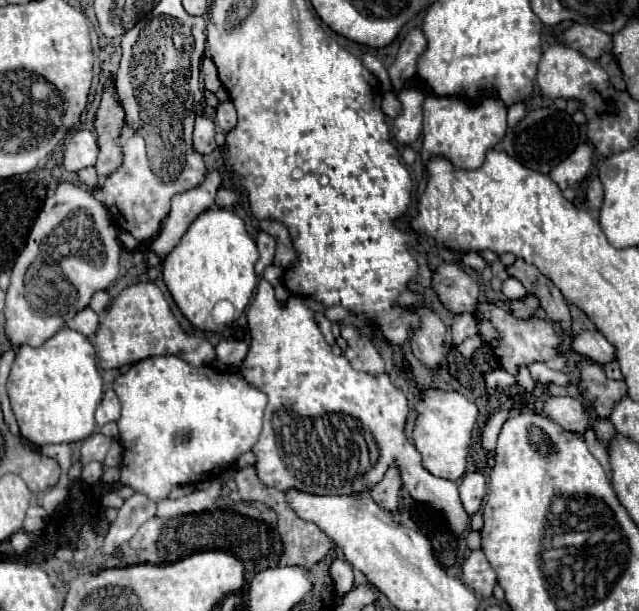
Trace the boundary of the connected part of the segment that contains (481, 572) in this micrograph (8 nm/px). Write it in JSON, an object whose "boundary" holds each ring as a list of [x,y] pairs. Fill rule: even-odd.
{"boundary":[[[473,550],[463,564],[463,582],[477,594],[491,594],[497,584],[497,574],[487,562],[483,550]]]}

